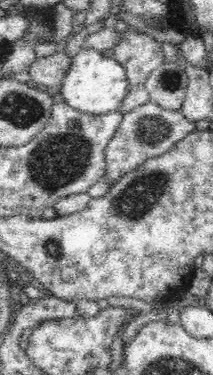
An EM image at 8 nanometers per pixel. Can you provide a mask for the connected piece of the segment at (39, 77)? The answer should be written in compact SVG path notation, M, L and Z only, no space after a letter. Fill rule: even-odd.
M63 50L40 57L34 64L30 65L28 71L31 84L33 86L50 86L60 89L66 75L72 69L74 61L75 57Z

